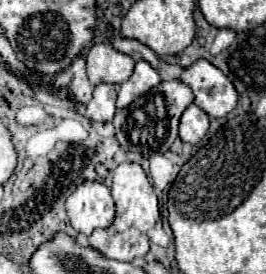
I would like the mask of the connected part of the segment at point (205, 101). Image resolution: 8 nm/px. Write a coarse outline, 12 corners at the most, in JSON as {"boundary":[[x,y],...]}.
{"boundary":[[203,58],[179,80],[211,118],[237,106],[231,80]]}

